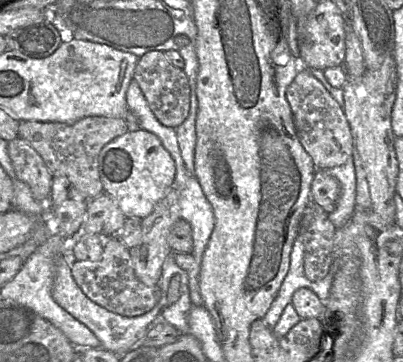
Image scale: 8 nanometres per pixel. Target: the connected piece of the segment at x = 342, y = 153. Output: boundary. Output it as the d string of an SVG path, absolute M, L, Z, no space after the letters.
M309 71L297 73L286 91L298 139L317 169L340 166L352 158L353 138L343 109Z

